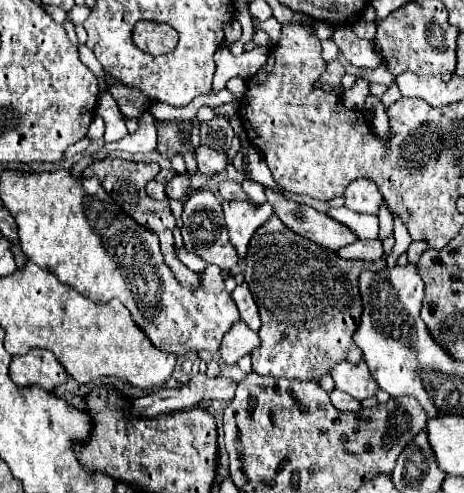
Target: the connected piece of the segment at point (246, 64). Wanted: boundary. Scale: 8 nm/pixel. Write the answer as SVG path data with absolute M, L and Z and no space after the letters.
M257 45L253 51L247 51L239 57L233 57L227 47L219 47L215 55L217 71L215 71L212 91L220 91L225 88L225 83L231 77L241 77L241 79L251 79L261 67L267 63L267 53L269 49L263 45Z

